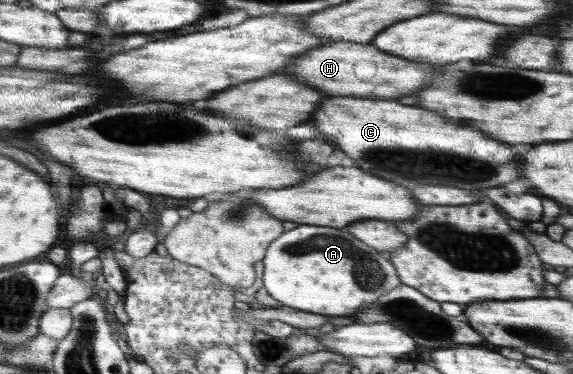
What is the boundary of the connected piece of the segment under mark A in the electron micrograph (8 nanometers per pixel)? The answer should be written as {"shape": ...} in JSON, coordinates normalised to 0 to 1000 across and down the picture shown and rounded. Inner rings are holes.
{"shape":[[[522,602],[508,618],[496,618],[468,663],[457,698],[461,725],[455,751],[473,794],[490,805],[494,818],[571,845],[606,848],[627,837],[661,805],[677,778],[696,773],[702,759],[682,684],[672,671],[656,671],[634,642],[621,639],[609,607],[581,612],[553,602]]]}

